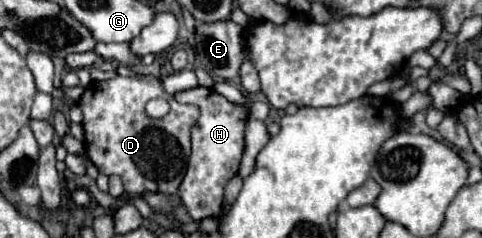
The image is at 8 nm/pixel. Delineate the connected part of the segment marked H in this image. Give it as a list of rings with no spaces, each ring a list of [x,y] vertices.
[[[193,87],[175,95],[177,103],[193,103],[201,109],[201,117],[191,129],[193,151],[189,157],[185,179],[179,187],[179,197],[183,207],[189,211],[193,221],[205,217],[219,217],[223,209],[223,191],[229,179],[239,171],[239,161],[243,155],[243,133],[247,123],[247,105],[237,105],[227,101],[223,95],[209,87]]]

